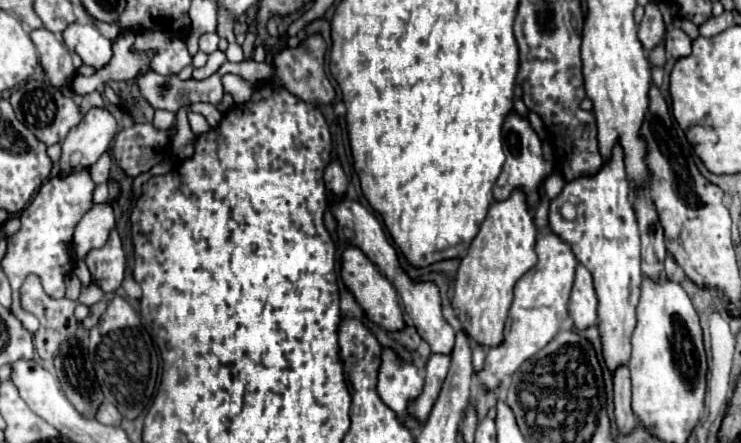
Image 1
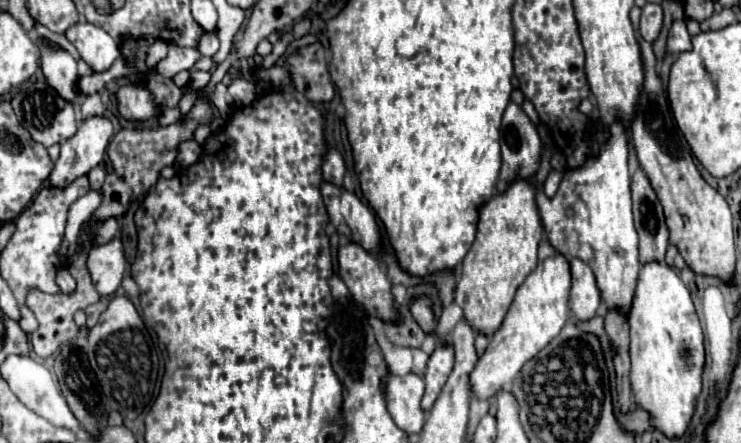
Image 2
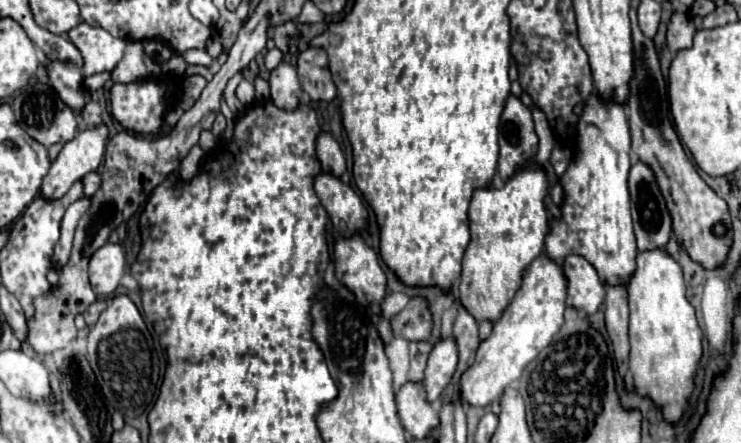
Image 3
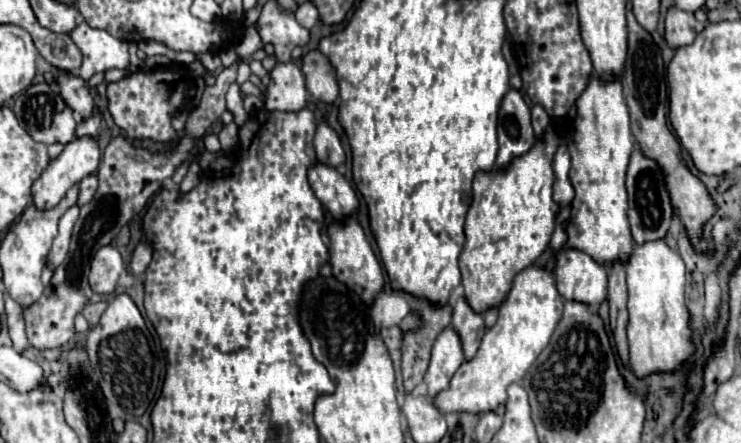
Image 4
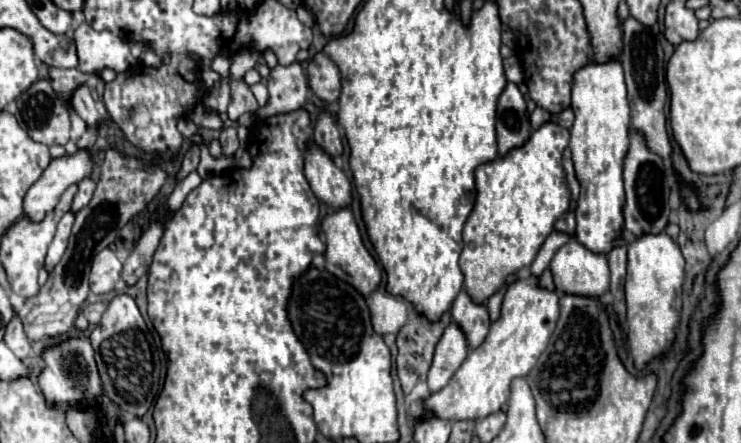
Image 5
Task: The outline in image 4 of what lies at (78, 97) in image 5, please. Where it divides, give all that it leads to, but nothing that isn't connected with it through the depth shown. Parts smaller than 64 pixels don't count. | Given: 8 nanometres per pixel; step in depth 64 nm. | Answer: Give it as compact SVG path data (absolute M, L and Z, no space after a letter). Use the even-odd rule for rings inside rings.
M58 72L56 74L56 84L58 84L58 90L60 90L60 96L64 98L64 102L74 110L78 112L82 118L90 116L92 114L92 108L94 108L94 100L90 96L90 90L88 90L88 84L80 78L80 76L74 76L72 72Z

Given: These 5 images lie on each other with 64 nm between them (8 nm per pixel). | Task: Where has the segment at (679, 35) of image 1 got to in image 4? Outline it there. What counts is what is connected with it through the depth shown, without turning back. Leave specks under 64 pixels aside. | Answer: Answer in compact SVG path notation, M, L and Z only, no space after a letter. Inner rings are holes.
M672 6L665 18L664 38L668 46L672 50L680 46L688 46L694 42L696 34L698 34L698 20L692 14Z

